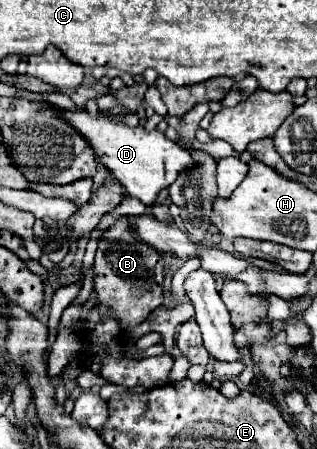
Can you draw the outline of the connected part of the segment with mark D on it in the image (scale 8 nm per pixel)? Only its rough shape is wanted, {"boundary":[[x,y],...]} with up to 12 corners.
{"boundary":[[52,107],[126,193],[152,205],[194,157],[146,131]]}

